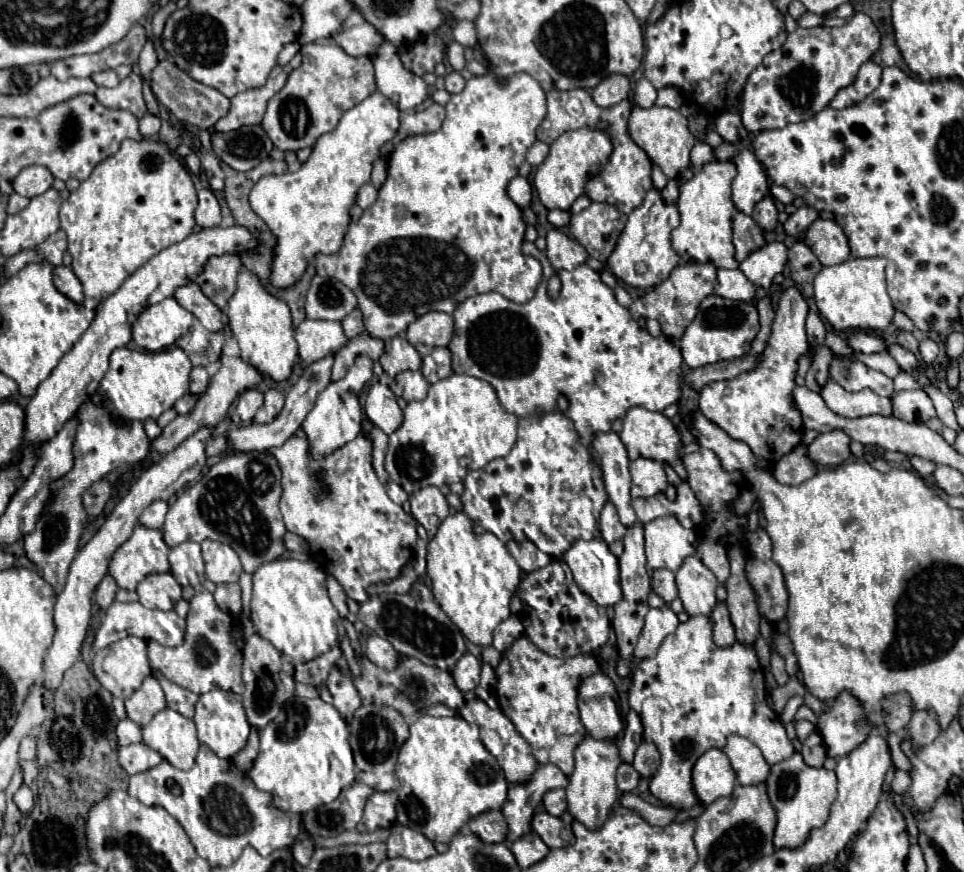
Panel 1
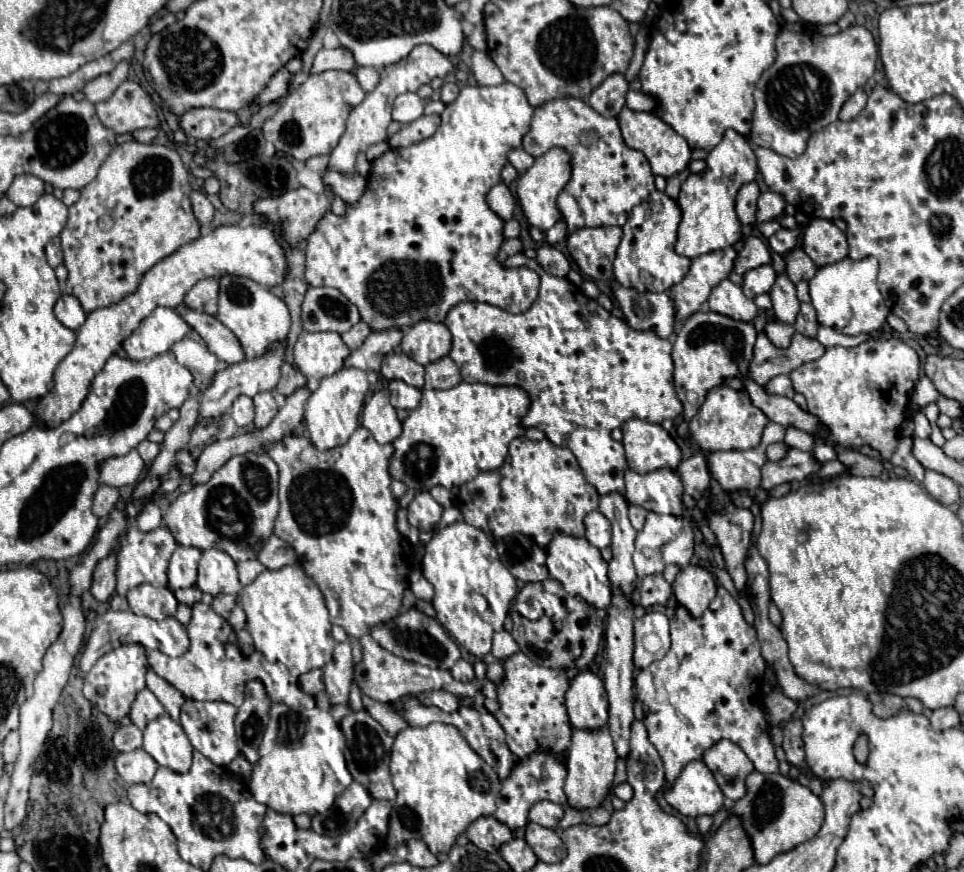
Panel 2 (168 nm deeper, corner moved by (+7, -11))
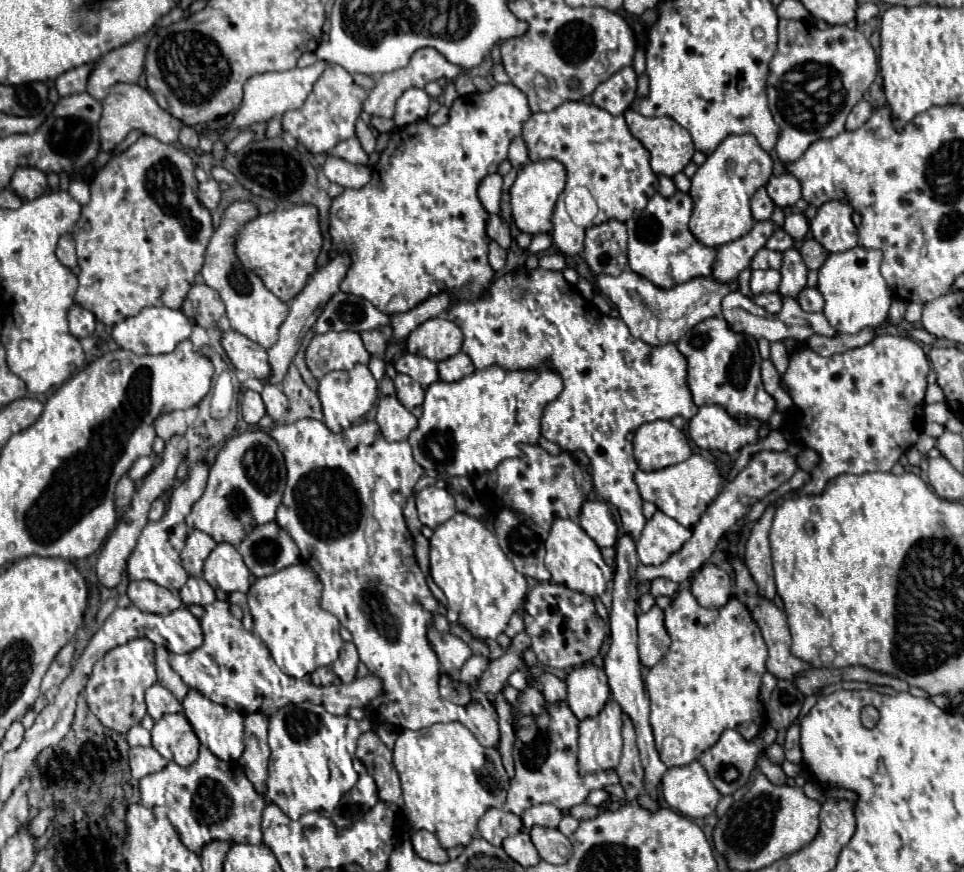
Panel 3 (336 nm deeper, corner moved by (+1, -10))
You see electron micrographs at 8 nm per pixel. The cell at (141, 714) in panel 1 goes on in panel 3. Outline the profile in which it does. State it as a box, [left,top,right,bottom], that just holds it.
[146,682,182,720]

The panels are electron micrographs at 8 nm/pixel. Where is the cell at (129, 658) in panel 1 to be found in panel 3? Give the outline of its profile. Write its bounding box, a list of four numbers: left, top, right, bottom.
[84,638,156,734]

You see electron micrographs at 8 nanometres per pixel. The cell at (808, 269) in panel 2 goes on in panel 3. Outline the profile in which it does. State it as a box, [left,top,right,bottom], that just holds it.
[800,238,830,270]

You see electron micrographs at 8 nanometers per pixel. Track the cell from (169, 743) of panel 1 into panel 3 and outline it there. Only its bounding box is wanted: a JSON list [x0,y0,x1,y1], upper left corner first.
[152,714,200,766]

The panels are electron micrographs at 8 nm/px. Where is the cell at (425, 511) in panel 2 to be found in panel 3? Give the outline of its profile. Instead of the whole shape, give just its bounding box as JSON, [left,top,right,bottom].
[416,486,456,528]

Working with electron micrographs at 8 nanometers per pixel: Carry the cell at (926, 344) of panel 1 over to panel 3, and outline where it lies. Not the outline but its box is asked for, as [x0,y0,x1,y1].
[782,334,928,496]

